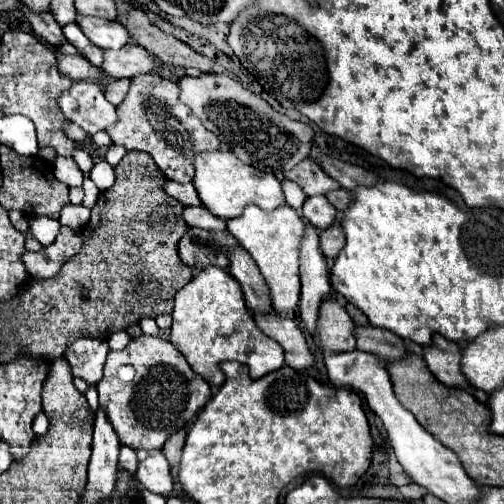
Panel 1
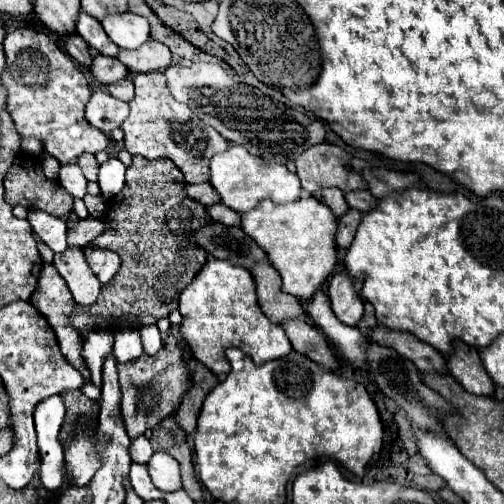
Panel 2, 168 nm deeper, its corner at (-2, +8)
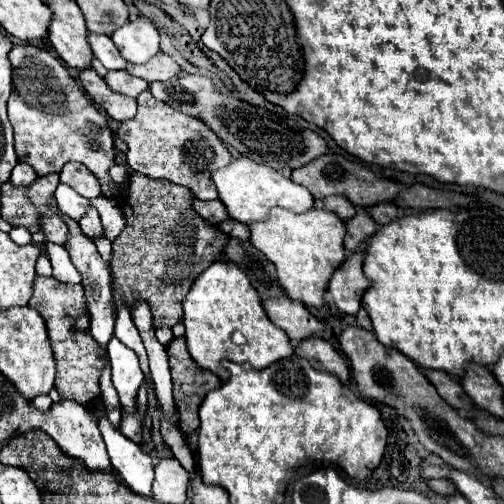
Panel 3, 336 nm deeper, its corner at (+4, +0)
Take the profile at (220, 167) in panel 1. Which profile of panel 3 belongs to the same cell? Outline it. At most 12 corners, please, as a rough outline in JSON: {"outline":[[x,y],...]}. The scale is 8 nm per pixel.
{"outline":[[243,158],[213,174],[233,220],[313,208],[307,188]]}

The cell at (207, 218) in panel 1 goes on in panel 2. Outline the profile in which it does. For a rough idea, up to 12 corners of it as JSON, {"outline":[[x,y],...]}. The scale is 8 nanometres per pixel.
{"outline":[[225,204],[207,208],[209,216],[225,226],[239,226],[239,212]]}

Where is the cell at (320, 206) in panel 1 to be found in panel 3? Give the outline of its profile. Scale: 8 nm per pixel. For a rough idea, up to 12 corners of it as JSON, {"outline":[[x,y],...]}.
{"outline":[[345,196],[315,200],[315,208],[349,220],[357,212]]}

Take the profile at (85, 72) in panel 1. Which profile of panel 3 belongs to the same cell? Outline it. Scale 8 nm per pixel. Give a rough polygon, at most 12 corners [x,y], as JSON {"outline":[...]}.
{"outline":[[109,70],[103,80],[111,90],[133,96],[147,90],[145,80],[127,70]]}

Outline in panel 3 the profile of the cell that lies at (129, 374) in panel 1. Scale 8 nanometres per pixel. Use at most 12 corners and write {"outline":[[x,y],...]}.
{"outline":[[123,412],[119,430],[141,444],[141,412]]}

